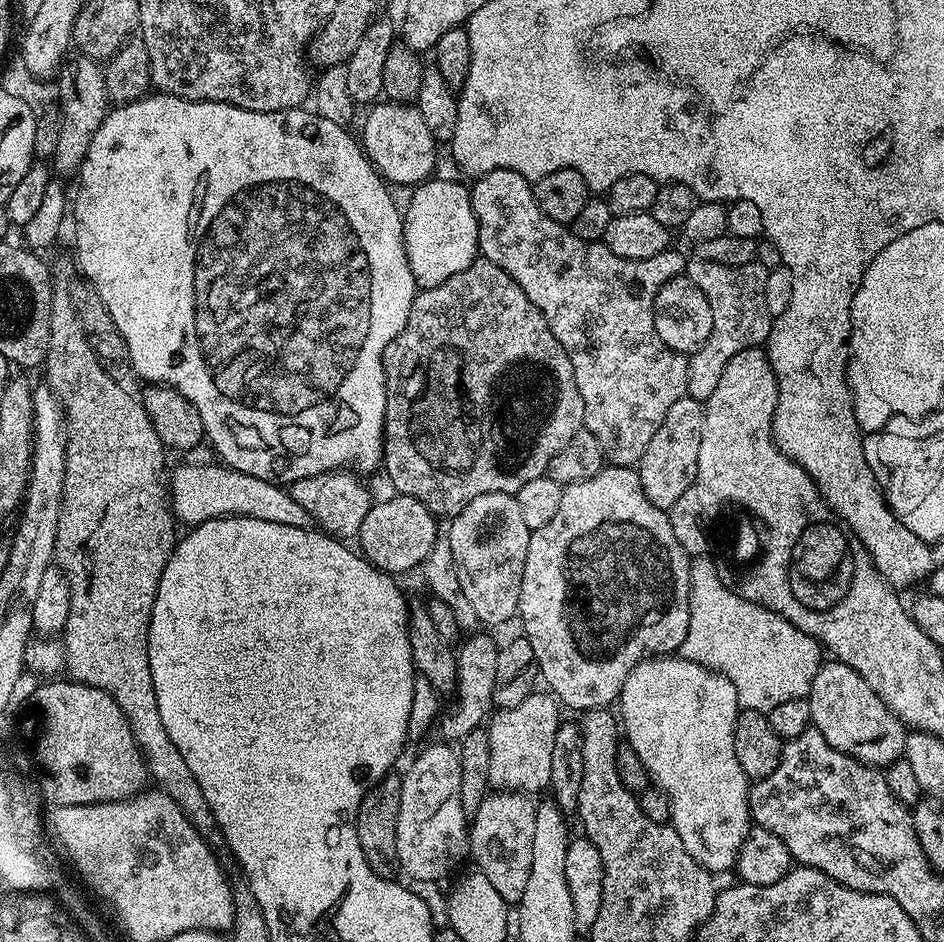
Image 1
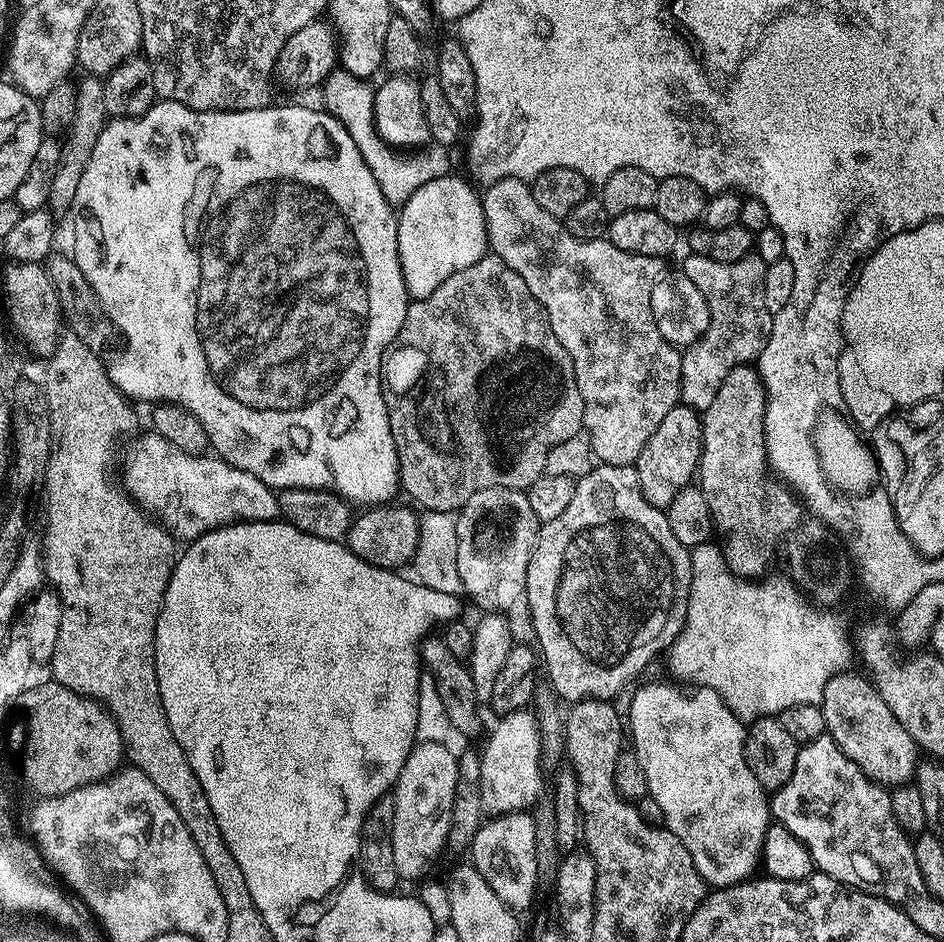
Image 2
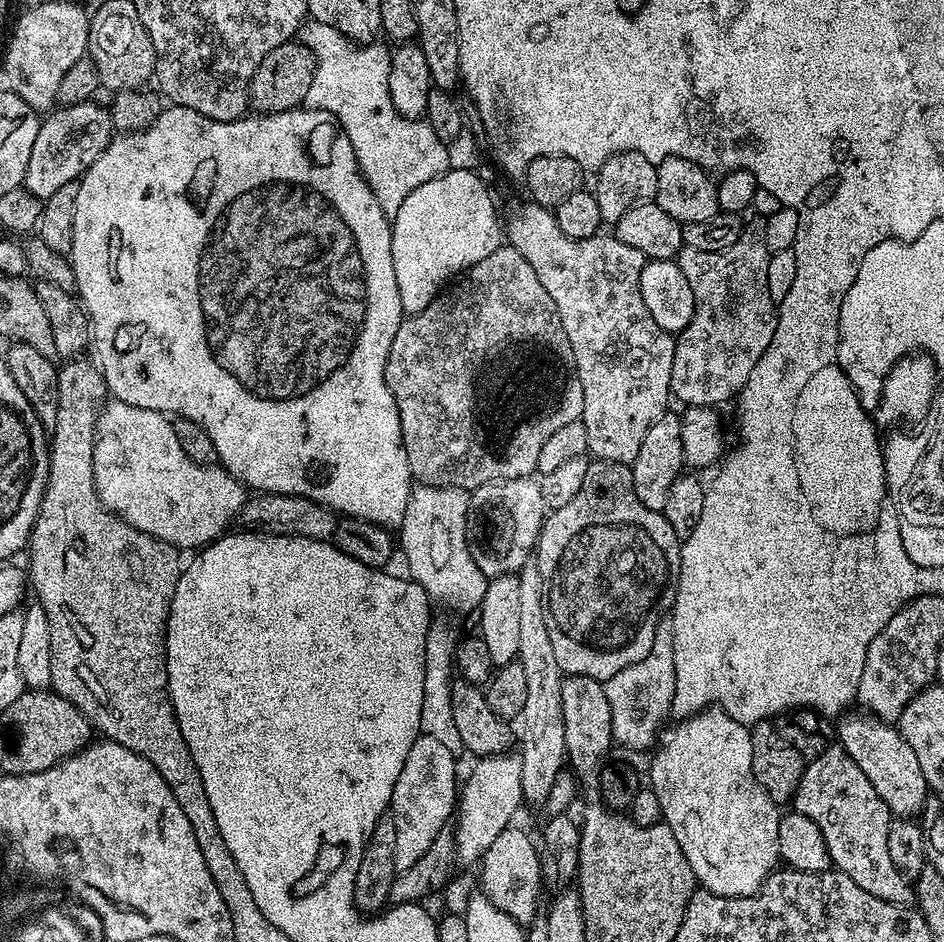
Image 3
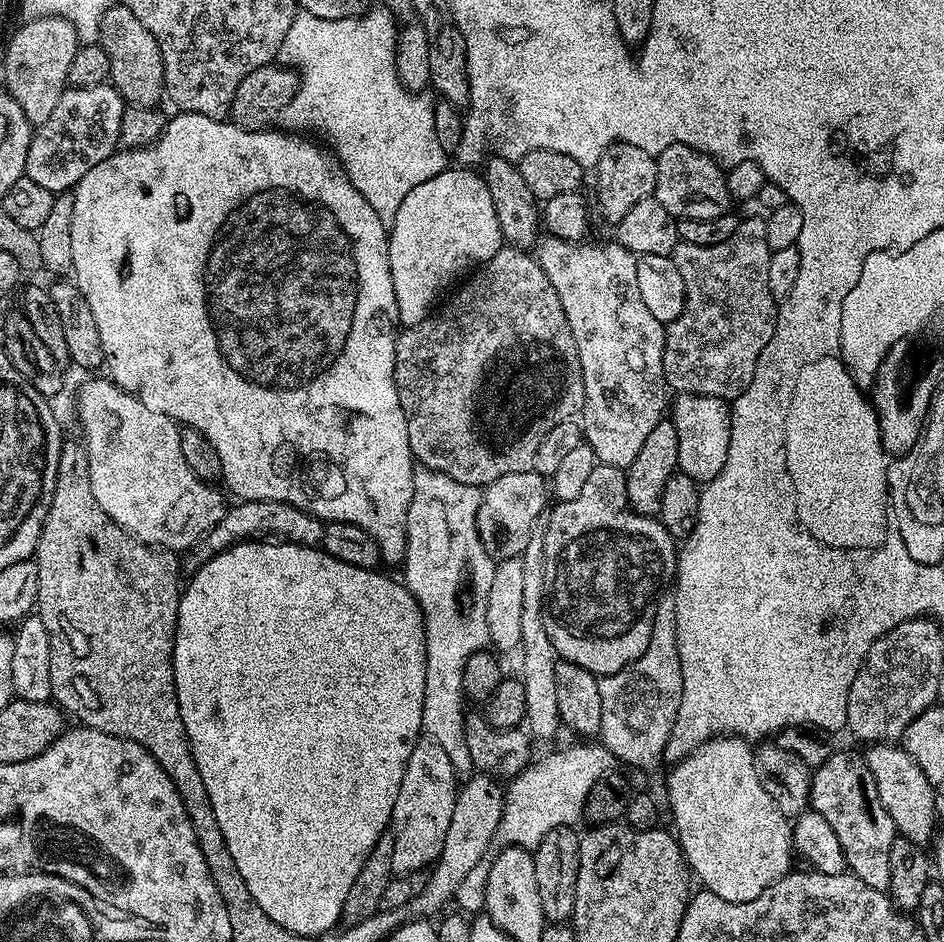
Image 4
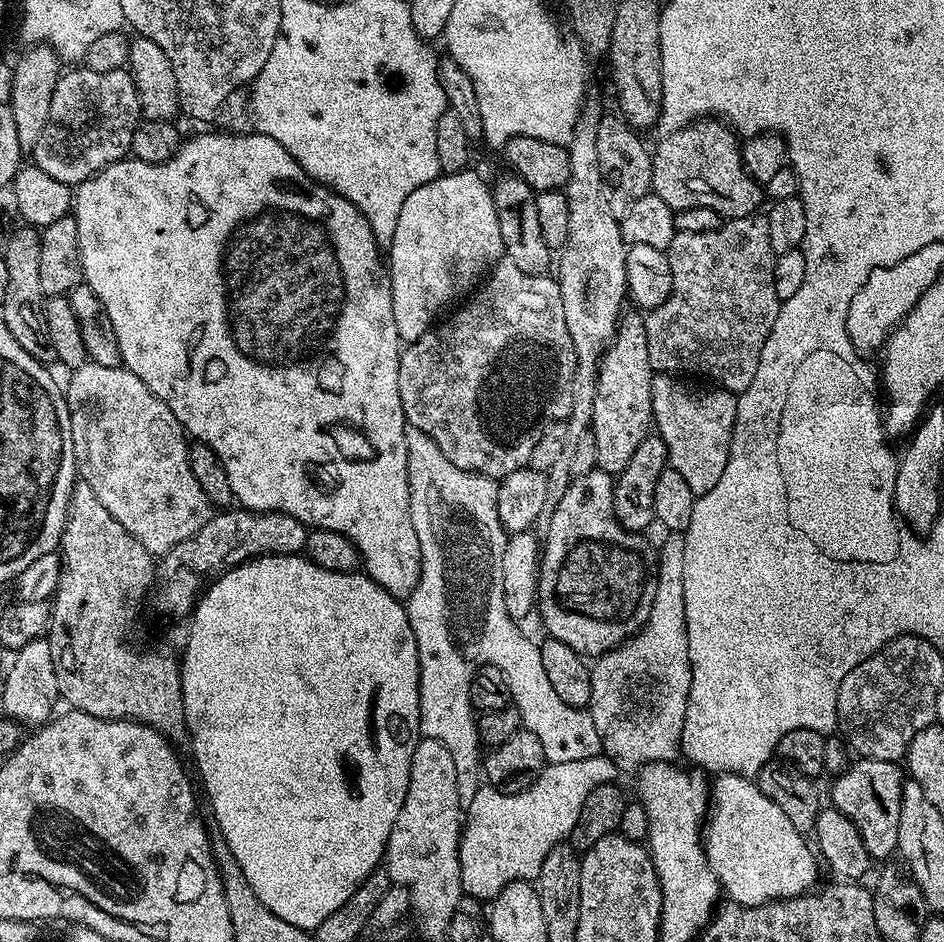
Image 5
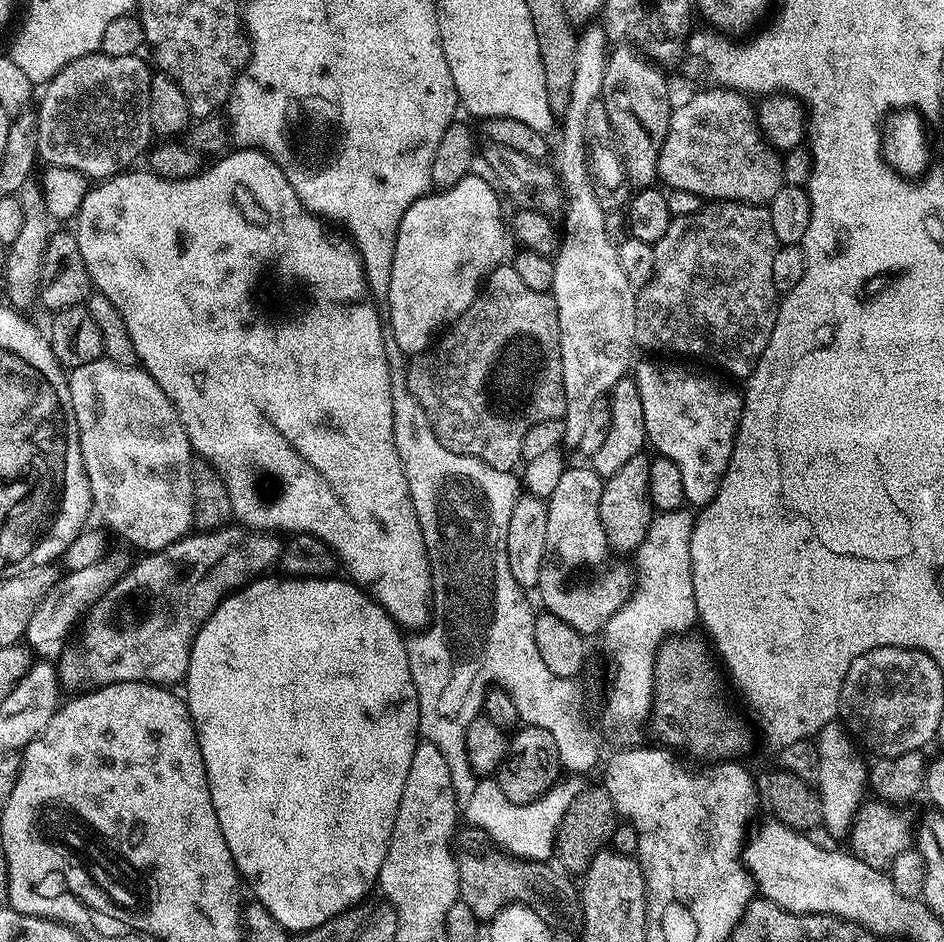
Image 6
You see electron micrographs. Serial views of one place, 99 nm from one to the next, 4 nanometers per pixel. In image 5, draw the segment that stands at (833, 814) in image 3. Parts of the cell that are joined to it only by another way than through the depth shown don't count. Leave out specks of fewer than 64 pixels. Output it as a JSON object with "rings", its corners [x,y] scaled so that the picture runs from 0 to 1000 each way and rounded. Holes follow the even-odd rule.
{"rings":[[[907,805],[904,808],[882,827],[887,828],[881,832],[879,854],[905,873],[921,910],[925,914],[936,913],[950,903],[953,848],[960,824],[954,812],[944,807]]]}

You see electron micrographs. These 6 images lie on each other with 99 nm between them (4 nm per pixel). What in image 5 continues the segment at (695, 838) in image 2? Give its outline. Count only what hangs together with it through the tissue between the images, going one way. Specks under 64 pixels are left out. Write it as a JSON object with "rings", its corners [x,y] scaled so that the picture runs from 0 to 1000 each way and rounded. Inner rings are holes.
{"rings":[[[763,822],[757,825],[756,831],[753,833],[752,837],[752,861],[748,867],[748,874],[744,880],[744,895],[746,898],[746,909],[750,912],[750,918],[752,919],[752,924],[756,924],[756,928],[760,930],[760,932],[763,933],[763,941],[764,944],[769,948],[770,954],[774,956],[774,959],[778,960],[786,960],[788,963],[793,964],[794,962],[799,962],[800,960],[813,960],[816,955],[835,955],[838,951],[850,951],[853,947],[859,947],[861,944],[865,942],[867,935],[863,934],[862,931],[860,931],[860,904],[861,901],[858,899],[856,901],[856,896],[853,891],[853,889],[846,883],[845,881],[841,881],[841,876],[837,874],[837,868],[833,868],[833,864],[828,864],[828,860],[824,860],[824,856],[820,856],[820,851],[816,851],[816,847],[811,847],[811,843],[807,843],[807,839],[805,838],[804,832],[798,830],[793,825],[786,824],[783,822]]]}

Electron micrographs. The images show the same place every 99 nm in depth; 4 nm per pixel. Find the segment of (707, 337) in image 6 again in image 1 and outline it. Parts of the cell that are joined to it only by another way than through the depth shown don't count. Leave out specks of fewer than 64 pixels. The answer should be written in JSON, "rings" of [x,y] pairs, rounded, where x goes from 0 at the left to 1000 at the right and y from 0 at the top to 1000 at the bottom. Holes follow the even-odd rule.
{"rings":[[[733,274],[728,277],[727,292],[748,312],[748,321],[752,321],[752,333],[756,338],[756,346],[752,350],[752,359],[738,374],[729,378],[729,419],[743,427],[752,423],[756,418],[761,406],[765,402],[765,393],[769,393],[769,384],[782,376],[782,372],[791,369],[804,369],[810,364],[818,349],[819,337],[811,329],[811,295],[815,286],[804,278],[790,281],[762,281],[758,278],[740,276]]]}

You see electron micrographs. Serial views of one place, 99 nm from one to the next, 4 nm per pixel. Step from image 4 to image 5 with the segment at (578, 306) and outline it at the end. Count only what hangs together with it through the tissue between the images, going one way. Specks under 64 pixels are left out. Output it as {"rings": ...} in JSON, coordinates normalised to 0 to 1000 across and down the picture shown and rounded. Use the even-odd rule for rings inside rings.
{"rings":[[[662,334],[658,339],[653,357],[644,370],[636,381],[636,394],[631,397],[631,417],[629,418],[629,435],[627,436],[627,453],[625,462],[629,465],[629,482],[631,483],[631,496],[637,501],[656,503],[663,499],[667,486],[680,473],[682,466],[692,458],[691,445],[691,401],[692,393],[689,389],[689,376],[684,367],[684,346],[682,335]]]}

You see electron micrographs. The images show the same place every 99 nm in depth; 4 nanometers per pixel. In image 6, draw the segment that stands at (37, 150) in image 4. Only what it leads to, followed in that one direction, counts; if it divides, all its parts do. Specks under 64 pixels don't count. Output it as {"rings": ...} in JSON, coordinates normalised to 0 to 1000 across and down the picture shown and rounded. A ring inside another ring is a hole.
{"rings":[[[97,55],[74,66],[46,90],[47,103],[38,124],[41,169],[48,175],[83,180],[105,193],[139,179],[143,175],[140,173],[158,160],[163,149],[159,134],[159,91],[163,76],[158,65],[150,61]]]}

